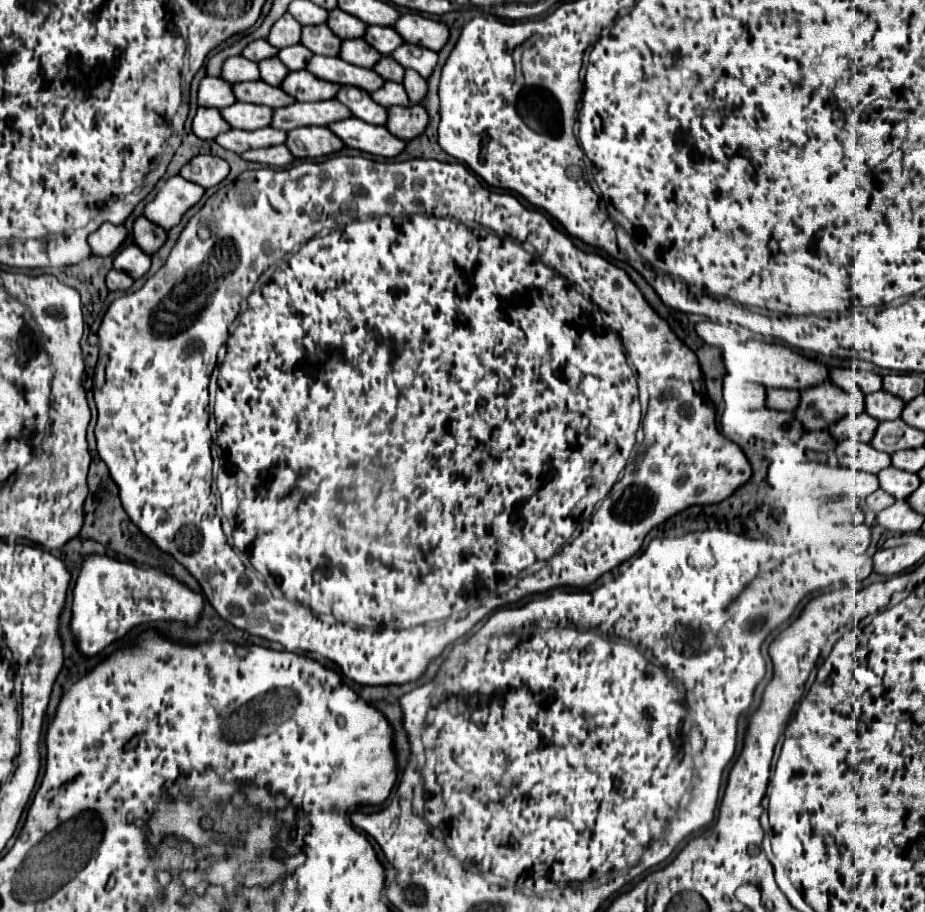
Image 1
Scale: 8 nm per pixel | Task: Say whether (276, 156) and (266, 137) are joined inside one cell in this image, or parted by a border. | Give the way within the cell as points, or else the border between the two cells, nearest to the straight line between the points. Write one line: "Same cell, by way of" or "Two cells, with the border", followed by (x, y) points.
Two cells, with the border (241, 154), (245, 151), (248, 151), (249, 149), (264, 149), (267, 147), (285, 144)

